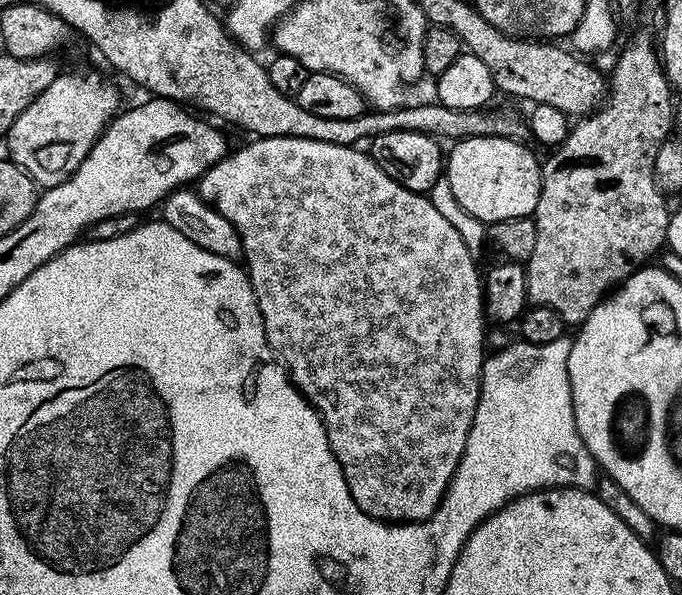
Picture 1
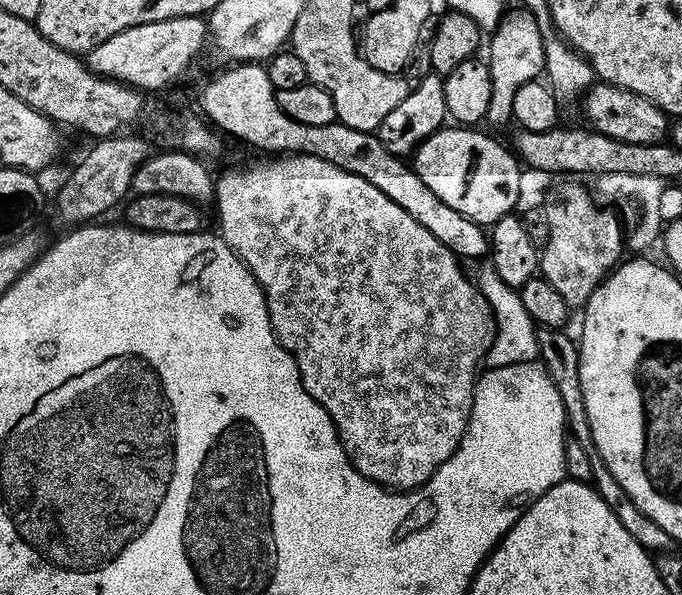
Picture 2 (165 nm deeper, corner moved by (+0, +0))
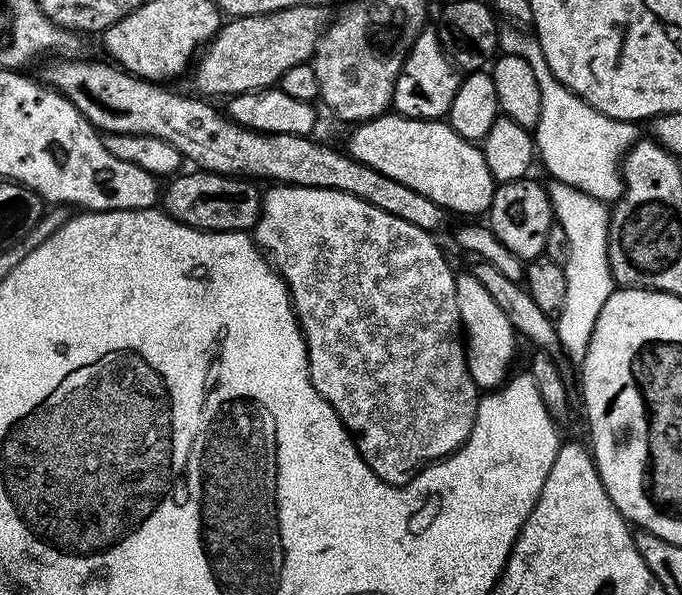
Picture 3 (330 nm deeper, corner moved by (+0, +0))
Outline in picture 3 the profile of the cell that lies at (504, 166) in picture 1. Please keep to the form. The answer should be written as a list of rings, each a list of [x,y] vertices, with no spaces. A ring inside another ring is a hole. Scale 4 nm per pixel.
[[[385,114],[375,116],[355,125],[356,128],[348,136],[346,151],[358,162],[366,162],[366,166],[374,166],[386,178],[394,178],[394,182],[402,182],[402,186],[410,186],[410,190],[418,190],[418,194],[426,194],[438,206],[447,208],[449,213],[461,212],[464,218],[476,218],[487,213],[494,191],[494,179],[487,168],[486,158],[473,141],[464,140],[443,119],[412,120],[409,116]]]

